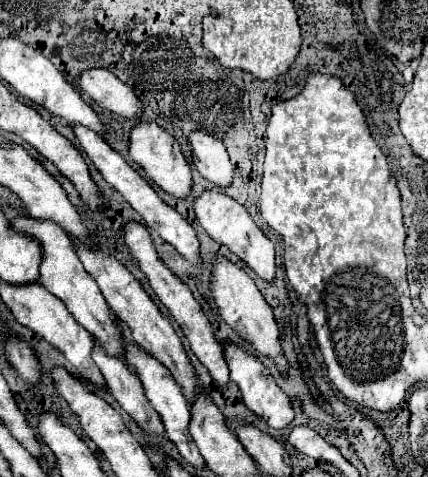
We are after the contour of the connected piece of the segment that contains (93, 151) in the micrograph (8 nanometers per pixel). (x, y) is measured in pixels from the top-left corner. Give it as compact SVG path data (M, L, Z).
M76 122L76 126L72 126L72 130L74 130L74 134L76 134L76 138L78 138L80 146L82 146L82 150L86 150L88 158L94 162L94 166L96 166L96 170L102 174L102 178L104 178L110 186L114 186L114 188L126 198L126 202L144 218L146 226L152 228L152 230L156 230L156 232L162 236L164 242L172 244L172 246L174 246L182 256L186 256L192 264L200 264L200 260L198 260L198 238L196 238L196 234L194 234L194 228L192 228L172 206L168 206L168 204L156 194L156 190L154 190L114 148L110 148L110 144L108 144L102 136L98 136L94 130L88 130L86 126L80 126L78 122Z

